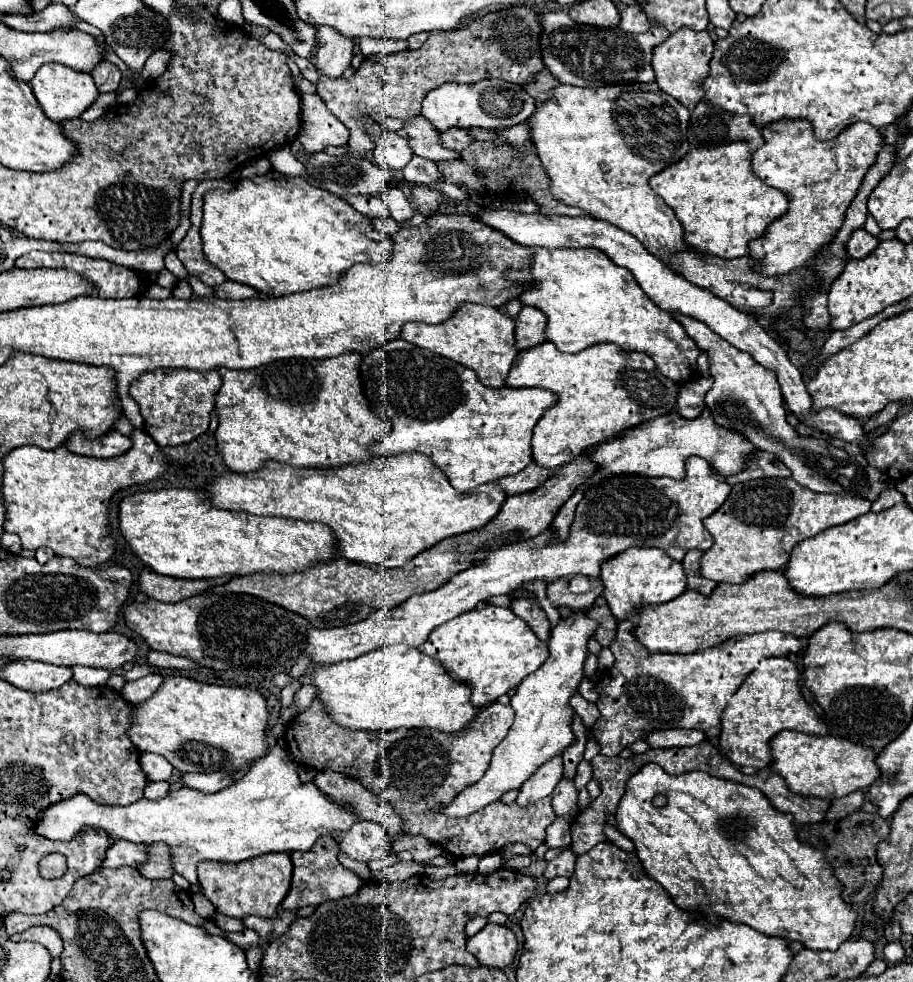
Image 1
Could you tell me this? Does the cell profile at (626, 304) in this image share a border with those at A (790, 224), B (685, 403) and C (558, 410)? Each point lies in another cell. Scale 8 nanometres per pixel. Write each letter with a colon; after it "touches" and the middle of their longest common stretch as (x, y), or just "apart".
A: apart
B: touches (689, 380)
C: touches (620, 347)

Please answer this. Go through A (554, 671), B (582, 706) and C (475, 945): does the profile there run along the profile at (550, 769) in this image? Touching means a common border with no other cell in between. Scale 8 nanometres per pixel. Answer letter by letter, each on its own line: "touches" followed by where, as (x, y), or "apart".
A: touches (539, 767)
B: apart
C: apart

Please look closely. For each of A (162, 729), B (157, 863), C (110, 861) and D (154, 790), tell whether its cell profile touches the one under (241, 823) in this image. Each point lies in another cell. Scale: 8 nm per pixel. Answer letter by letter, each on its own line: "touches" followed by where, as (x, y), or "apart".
A: touches (262, 756)
B: touches (170, 851)
C: touches (132, 841)
D: touches (157, 799)

